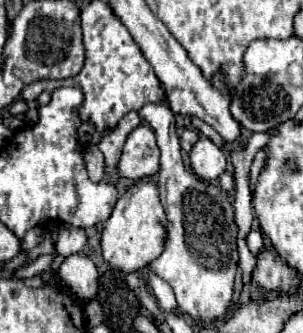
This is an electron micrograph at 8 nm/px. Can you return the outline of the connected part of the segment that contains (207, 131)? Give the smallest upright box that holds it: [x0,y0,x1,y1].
[192,118,224,148]

